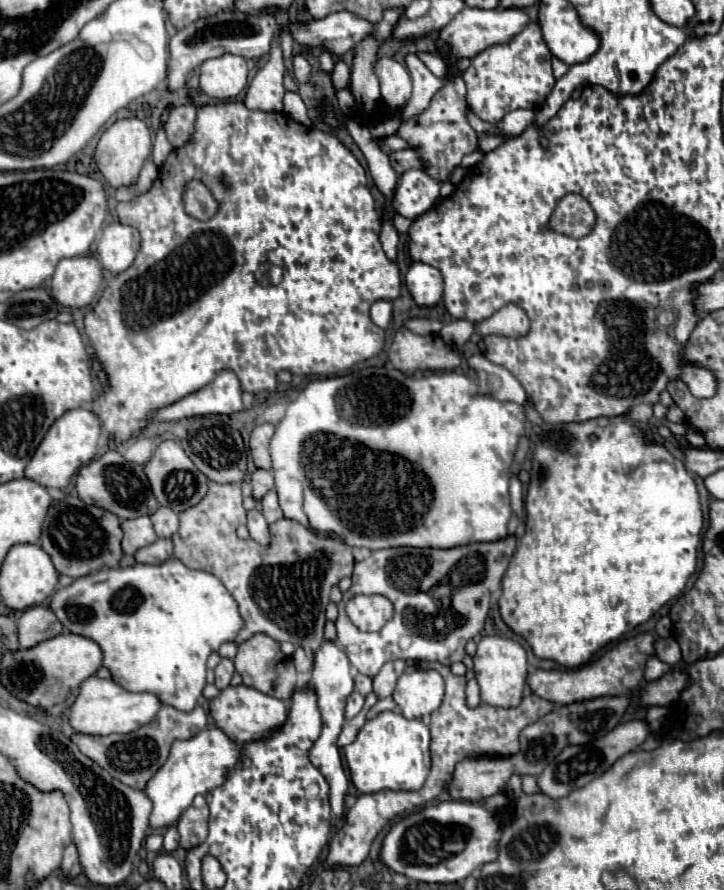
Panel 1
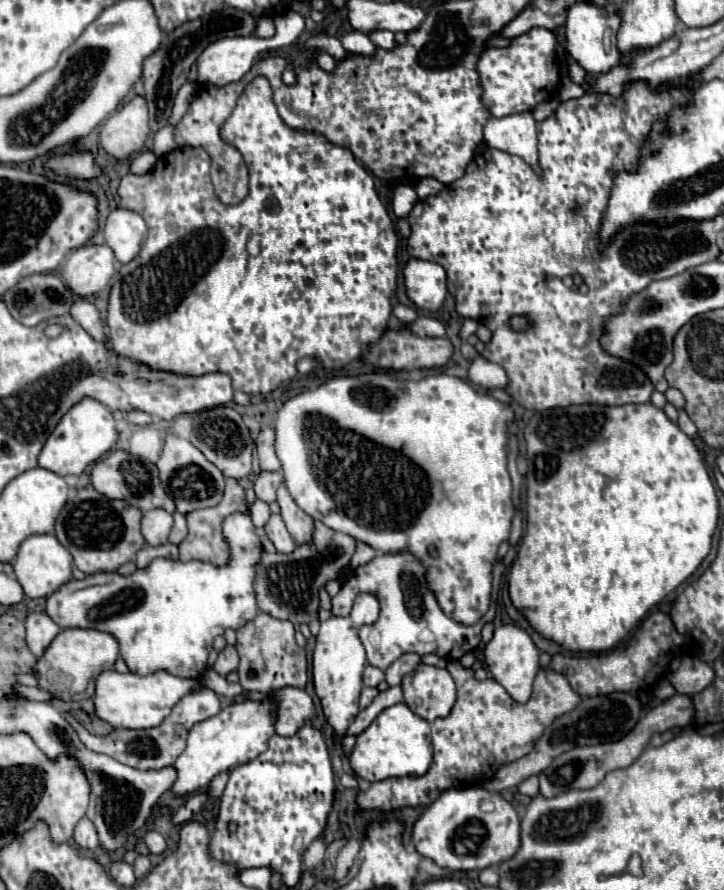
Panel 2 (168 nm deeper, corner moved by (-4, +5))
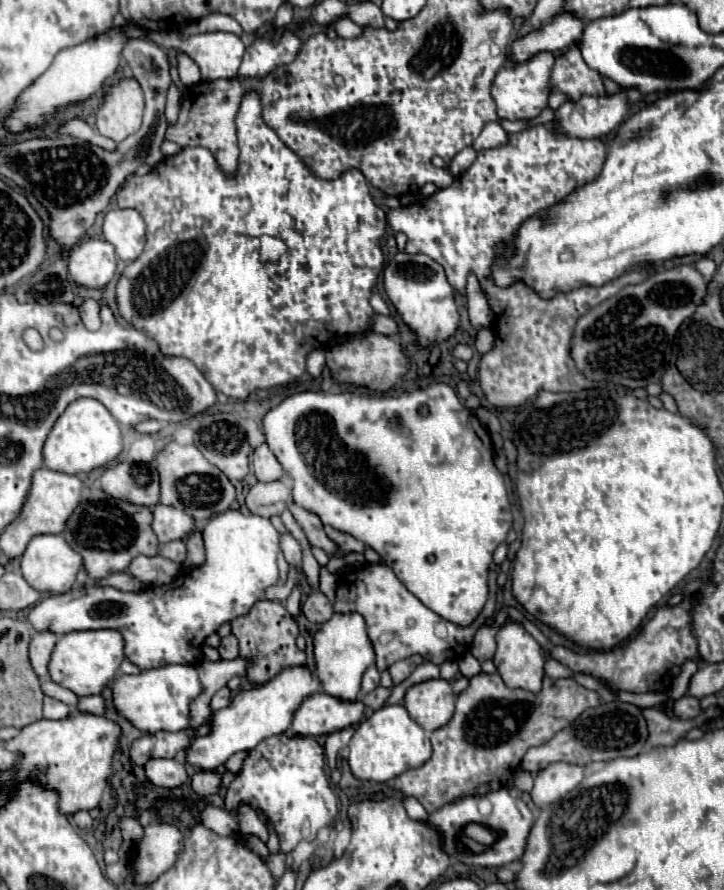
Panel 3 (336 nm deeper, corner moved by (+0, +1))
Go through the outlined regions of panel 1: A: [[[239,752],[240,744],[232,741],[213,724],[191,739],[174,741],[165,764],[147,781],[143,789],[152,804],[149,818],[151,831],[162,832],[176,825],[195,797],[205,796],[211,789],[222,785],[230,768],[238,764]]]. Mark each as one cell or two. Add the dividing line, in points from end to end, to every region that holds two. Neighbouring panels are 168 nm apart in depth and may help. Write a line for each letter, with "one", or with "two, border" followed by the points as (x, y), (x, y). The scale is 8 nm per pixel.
A: one

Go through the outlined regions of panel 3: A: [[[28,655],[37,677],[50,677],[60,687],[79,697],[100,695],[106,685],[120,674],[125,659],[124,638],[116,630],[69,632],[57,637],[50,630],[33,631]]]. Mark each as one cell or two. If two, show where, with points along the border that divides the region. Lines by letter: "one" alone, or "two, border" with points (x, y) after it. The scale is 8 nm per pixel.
A: two, border (58, 637), (47, 660), (47, 675)

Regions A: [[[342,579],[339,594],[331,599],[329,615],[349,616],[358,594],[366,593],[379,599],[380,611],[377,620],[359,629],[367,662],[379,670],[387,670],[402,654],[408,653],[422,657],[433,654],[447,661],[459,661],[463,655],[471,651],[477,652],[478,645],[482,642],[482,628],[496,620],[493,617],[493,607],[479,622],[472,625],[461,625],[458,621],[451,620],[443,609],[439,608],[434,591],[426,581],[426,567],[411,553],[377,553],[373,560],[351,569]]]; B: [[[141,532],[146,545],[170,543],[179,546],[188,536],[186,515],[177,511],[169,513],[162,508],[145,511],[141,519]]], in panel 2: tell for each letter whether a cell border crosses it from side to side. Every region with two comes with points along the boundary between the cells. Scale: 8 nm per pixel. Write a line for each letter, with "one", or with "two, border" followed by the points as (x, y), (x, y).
A: one
B: two, border (174, 513), (173, 523), (167, 536), (168, 542)

